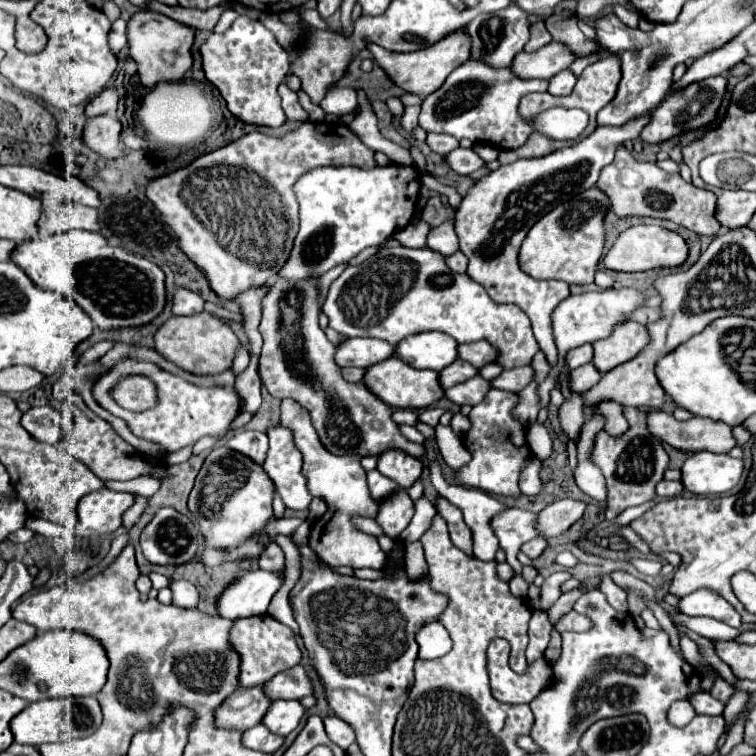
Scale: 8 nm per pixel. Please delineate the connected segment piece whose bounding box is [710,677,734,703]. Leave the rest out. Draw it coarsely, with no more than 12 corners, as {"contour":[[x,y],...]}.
{"contour":[[716,679],[710,693],[728,703],[734,687],[724,679]]}

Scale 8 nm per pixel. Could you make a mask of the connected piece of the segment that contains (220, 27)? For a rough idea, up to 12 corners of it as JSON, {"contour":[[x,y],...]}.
{"contour":[[226,9],[214,31],[220,33],[220,31],[226,31],[232,21],[238,17],[236,11],[232,9]]}

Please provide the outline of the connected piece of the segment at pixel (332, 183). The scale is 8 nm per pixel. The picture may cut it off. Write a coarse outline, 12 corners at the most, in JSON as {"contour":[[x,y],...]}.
{"contour":[[318,167],[278,277],[320,277],[406,227],[420,175]]}

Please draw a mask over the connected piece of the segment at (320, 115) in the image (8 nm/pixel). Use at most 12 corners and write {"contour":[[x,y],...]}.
{"contour":[[298,91],[312,122],[323,122],[325,112],[312,104],[304,91]]}

